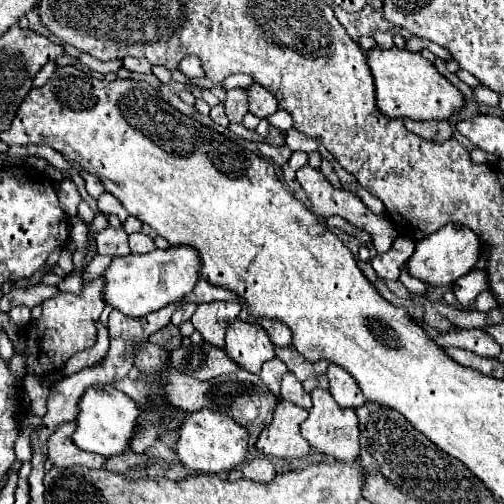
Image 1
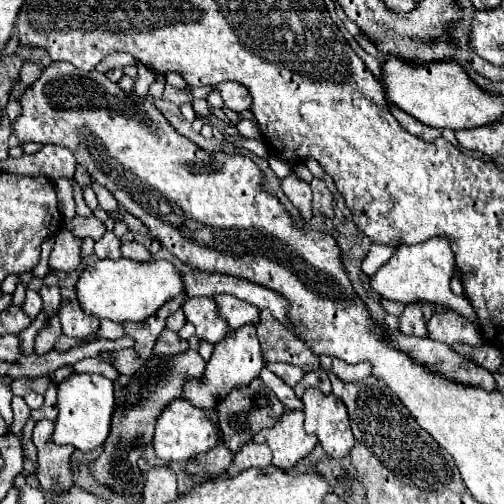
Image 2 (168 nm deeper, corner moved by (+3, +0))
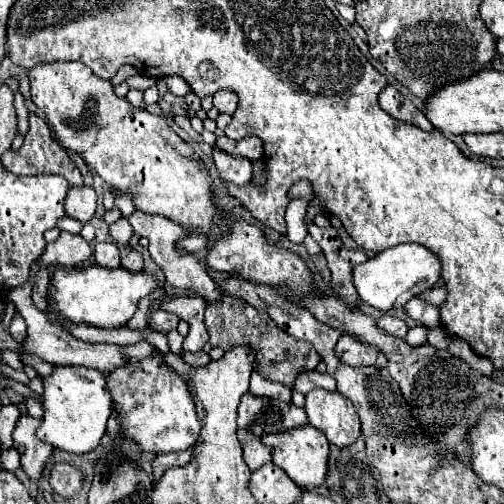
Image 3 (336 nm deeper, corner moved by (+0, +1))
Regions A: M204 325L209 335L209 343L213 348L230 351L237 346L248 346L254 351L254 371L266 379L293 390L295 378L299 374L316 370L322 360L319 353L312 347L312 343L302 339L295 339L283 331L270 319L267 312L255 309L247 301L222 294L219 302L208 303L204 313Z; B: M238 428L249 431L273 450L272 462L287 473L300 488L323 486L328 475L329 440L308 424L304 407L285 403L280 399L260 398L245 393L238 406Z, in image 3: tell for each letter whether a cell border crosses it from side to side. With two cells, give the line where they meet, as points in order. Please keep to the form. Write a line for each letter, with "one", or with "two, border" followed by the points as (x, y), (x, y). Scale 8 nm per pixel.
A: one
B: two, border (307, 424), (290, 428), (283, 432), (263, 433), (259, 437)

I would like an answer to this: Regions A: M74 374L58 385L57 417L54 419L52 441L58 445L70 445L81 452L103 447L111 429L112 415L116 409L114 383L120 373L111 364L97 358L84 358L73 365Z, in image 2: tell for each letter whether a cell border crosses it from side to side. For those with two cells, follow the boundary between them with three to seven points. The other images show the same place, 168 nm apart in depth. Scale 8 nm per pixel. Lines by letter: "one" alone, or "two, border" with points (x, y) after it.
A: two, border (74, 373), (97, 373), (104, 375), (113, 383)

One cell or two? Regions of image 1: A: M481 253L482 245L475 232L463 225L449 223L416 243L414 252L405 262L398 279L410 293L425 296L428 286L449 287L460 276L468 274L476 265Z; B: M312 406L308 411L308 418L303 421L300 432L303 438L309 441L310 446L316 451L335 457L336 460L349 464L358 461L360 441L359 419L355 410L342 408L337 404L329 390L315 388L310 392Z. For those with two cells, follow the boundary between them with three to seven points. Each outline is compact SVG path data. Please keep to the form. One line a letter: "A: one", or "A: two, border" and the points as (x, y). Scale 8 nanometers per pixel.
A: two, border (403, 270), (416, 278), (428, 285)
B: one

